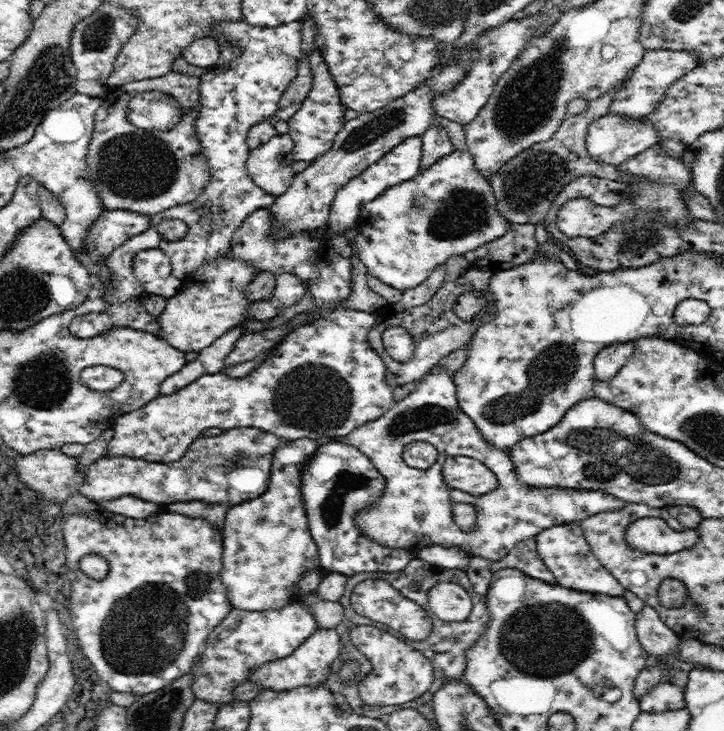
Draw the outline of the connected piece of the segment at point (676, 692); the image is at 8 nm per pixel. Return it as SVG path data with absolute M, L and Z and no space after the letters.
M671 681L656 684L638 701L642 711L651 713L686 707L684 689Z

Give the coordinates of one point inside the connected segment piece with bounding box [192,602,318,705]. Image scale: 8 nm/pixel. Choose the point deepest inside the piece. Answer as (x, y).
(245, 639)

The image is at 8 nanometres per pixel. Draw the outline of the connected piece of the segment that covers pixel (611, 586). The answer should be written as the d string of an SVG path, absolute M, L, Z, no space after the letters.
M578 522L554 526L540 532L535 537L538 556L552 571L558 585L564 588L578 589L583 592L594 592L608 596L623 597L624 588L618 579L592 554L592 549L584 537Z

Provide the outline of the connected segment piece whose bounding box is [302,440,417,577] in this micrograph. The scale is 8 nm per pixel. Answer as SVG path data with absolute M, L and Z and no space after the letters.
M332 440L330 444L320 445L311 458L312 460L302 470L302 501L306 507L310 535L318 545L320 564L323 569L332 573L342 573L347 577L359 572L379 572L381 575L389 575L402 570L411 560L417 558L417 552L382 546L370 537L362 535L362 531L356 527L357 512L371 509L374 504L378 504L386 488L386 479L380 475L366 454L350 443L344 444Z

